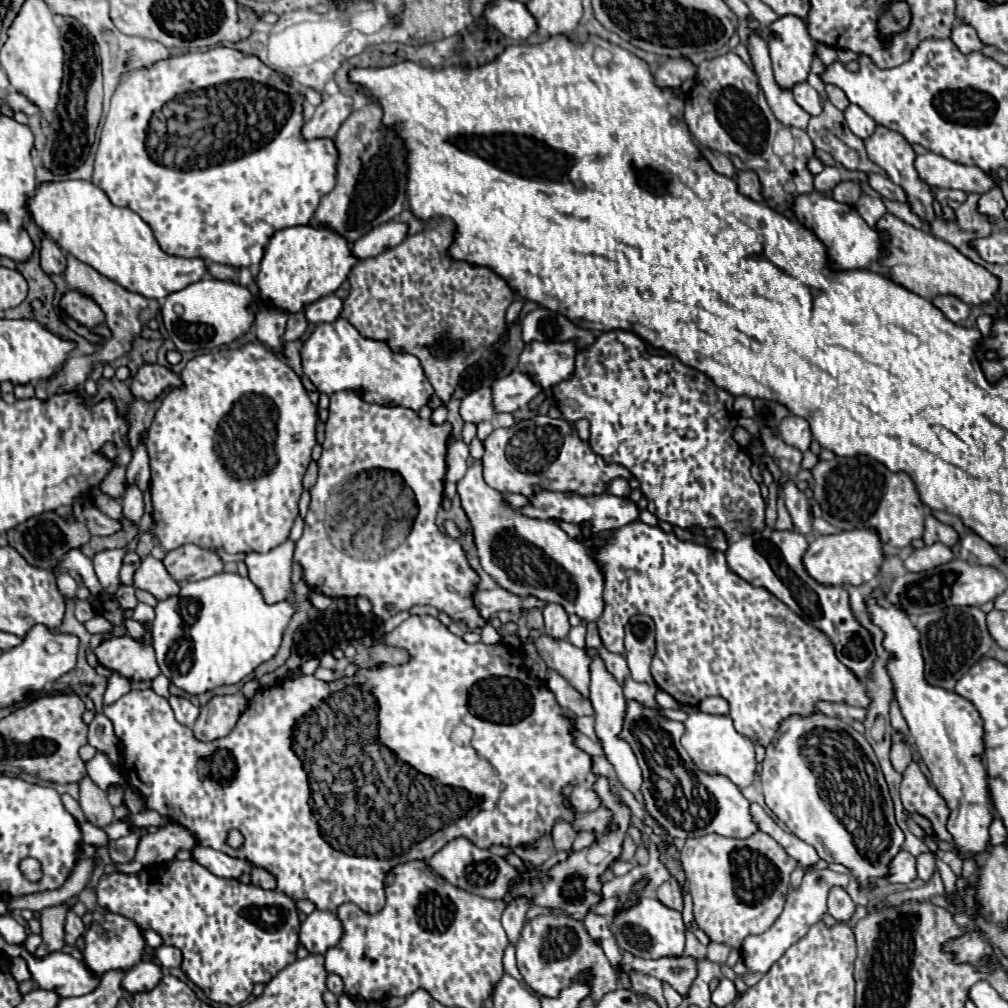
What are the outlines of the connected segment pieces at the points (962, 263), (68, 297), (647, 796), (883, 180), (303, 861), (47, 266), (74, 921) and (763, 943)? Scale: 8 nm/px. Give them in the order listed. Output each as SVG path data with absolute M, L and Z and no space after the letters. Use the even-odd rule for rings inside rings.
M885 214L879 220L877 230L879 232L887 230L891 234L889 256L881 256L881 264L889 268L889 278L899 282L907 290L927 300L933 300L935 296L941 296L941 294L951 294L971 306L981 306L995 300L999 292L999 278L993 276L987 268L971 262L949 242L939 240L933 234L927 234L923 230L917 230L905 224L903 220L895 218L893 214Z
M67 290L61 300L59 306L79 324L83 324L85 328L93 328L105 322L105 314L103 310L97 306L97 302L93 302L93 298L85 296L79 290Z
M627 700L621 738L629 742L633 754L639 760L639 768L643 772L641 794L647 814L671 838L687 840L711 832L731 838L749 838L753 832L757 832L751 814L745 810L749 800L723 774L705 774L695 766L679 742L683 732L683 722L669 720L659 714L657 708L647 708L637 700Z
M869 174L869 186L873 190L877 190L883 198L887 200L895 200L895 202L903 202L907 204L907 194L905 190L901 190L901 186L893 184L887 176L881 176L881 174Z
M301 668L289 670L285 678L271 686L261 688L249 702L249 708L241 714L235 730L225 738L213 742L201 742L193 736L189 726L183 726L175 720L169 702L157 696L151 688L131 690L113 704L103 704L103 714L113 722L113 728L119 732L121 742L121 774L125 782L139 790L145 808L159 812L169 822L181 822L195 838L199 846L209 846L221 850L235 858L245 858L253 866L265 868L277 880L275 890L293 898L311 900L317 910L335 912L341 904L353 902L367 914L377 914L385 906L383 878L387 868L395 868L407 860L427 860L429 852L421 852L421 842L411 846L401 856L371 858L371 856L349 856L335 850L319 832L319 826L311 814L311 788L307 782L307 772L303 762L291 748L291 734L295 722L305 716L309 710L317 708L325 696L331 694L331 684L321 682L315 676L301 674ZM229 830L239 830L245 838L241 848L231 848L227 844Z
M49 238L41 240L39 258L45 274L61 274L65 270L65 254L59 248L53 248L53 244L55 242L51 242Z
M67 910L67 920L65 920L65 940L69 946L73 946L77 942L79 936L83 936L85 932L85 926L81 922L81 918L73 912L73 910Z
M805 868L805 876L803 876L803 882L801 886L795 890L791 888L789 894L787 894L787 902L785 902L785 908L781 912L781 916L775 920L775 924L763 932L763 934L757 934L757 936L747 936L745 942L743 942L743 948L741 948L741 958L745 962L745 966L751 970L751 972L761 972L765 974L783 954L789 946L793 946L797 940L801 940L807 930L817 924L819 920L823 920L827 926L833 926L835 920L827 914L827 894L829 894L829 888L839 884L839 886L847 886L847 882L851 880L849 874L839 874L839 872L833 872L829 868L825 870L817 870L817 868Z

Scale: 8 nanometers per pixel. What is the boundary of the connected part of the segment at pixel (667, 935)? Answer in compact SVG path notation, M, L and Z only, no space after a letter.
M641 896L637 906L629 906L629 910L617 910L613 914L611 932L623 952L629 952L639 958L663 958L673 954L683 954L685 946L685 924L681 920L681 912L667 908L657 898Z

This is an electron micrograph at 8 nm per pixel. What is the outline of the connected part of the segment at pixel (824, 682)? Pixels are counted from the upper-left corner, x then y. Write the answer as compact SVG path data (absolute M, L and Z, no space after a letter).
M639 520L635 522L629 522L629 526L621 526L621 530L613 530L607 538L605 538L605 544L603 546L591 546L591 554L593 558L597 558L597 562L601 562L601 570L605 570L605 610L601 614L601 618L597 620L597 626L599 626L599 634L601 634L601 640L605 644L605 648L612 653L623 654L625 652L624 638L625 638L625 626L628 624L631 616L635 614L645 614L645 616L651 616L656 626L656 653L651 663L651 674L657 686L661 690L665 690L667 694L671 694L679 704L687 704L687 706L697 706L703 698L709 698L709 696L723 696L729 706L731 706L731 712L729 716L733 718L733 724L735 724L735 730L749 736L753 742L761 742L763 746L767 746L773 738L773 734L777 732L781 720L785 720L787 716L791 714L801 714L801 716L807 716L811 712L815 712L815 702L817 700L831 700L831 702L847 702L851 706L861 706L865 708L869 704L869 698L867 698L867 690L865 686L837 660L835 656L835 648L831 644L831 640L819 632L817 628L809 626L807 622L803 622L793 610L789 610L781 600L777 600L773 594L769 594L769 590L765 588L759 588L759 586L753 586L749 582L745 582L743 578L739 578L737 574L733 574L725 562L725 554L719 552L719 550L713 550L709 546L703 546L703 544L695 544L695 542L685 542L685 540L679 540L673 532L665 532L661 530L659 526L649 526L649 524L643 524Z

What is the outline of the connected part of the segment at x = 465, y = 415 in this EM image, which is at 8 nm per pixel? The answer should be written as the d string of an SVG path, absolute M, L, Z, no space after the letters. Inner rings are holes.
M483 386L471 394L467 394L461 400L461 418L465 422L483 422L483 420L493 420L495 410L493 410L493 398L491 398L491 388Z

